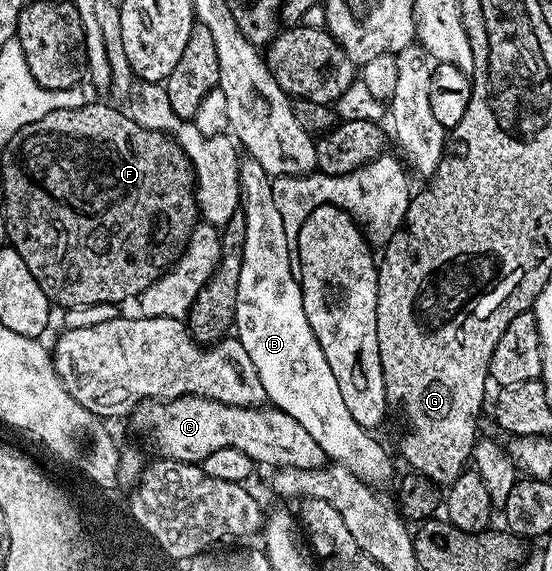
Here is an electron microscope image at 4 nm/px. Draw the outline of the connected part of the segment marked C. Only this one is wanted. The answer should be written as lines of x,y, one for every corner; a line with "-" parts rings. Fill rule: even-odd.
182,396
163,402
140,403
131,413
132,428
148,440
157,457
195,464
214,450
242,450
257,465
282,468
318,468
325,463
324,451
282,410
273,406
243,408
208,397

